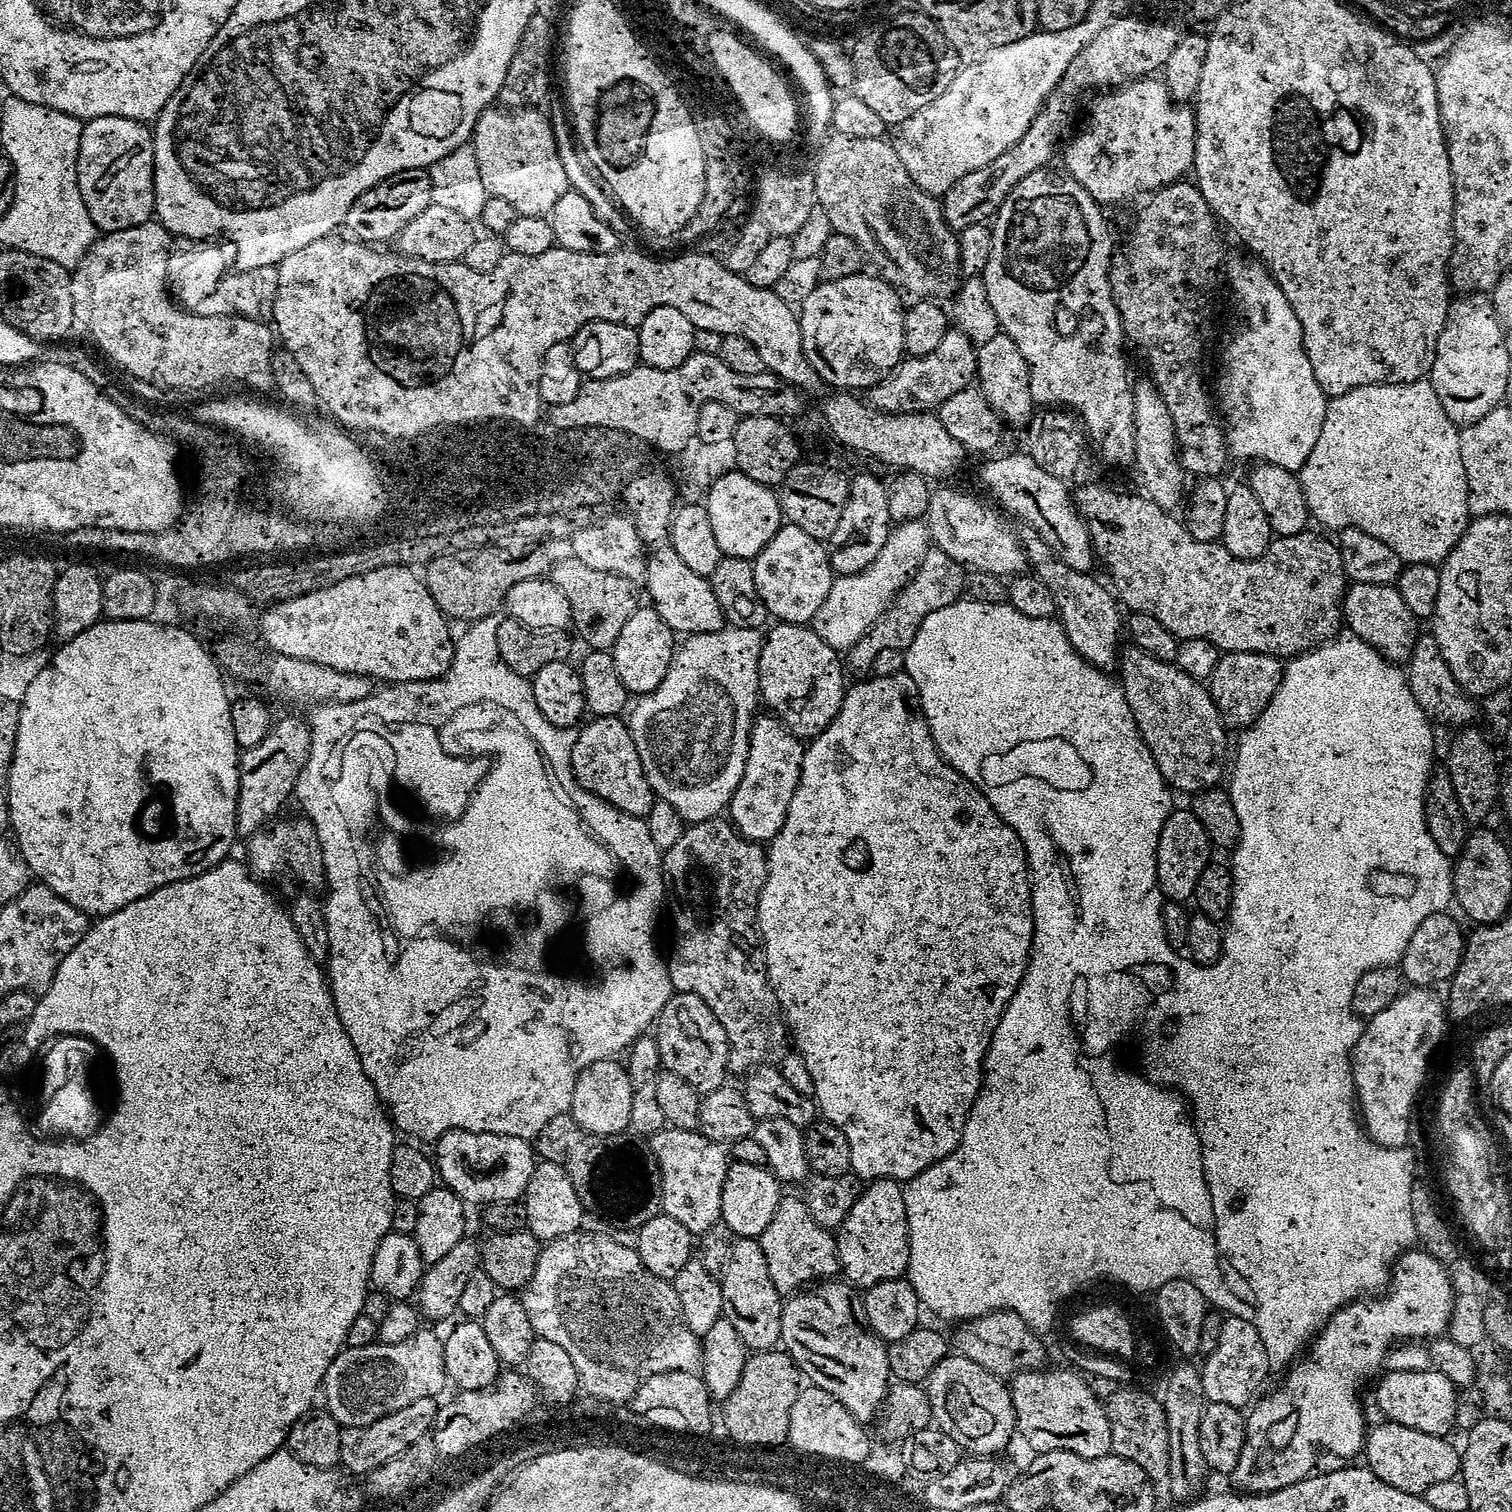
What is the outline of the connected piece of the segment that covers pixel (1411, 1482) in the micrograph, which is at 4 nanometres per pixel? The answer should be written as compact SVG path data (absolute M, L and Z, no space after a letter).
M1380 1422L1376 1429L1367 1433L1362 1449L1366 1467L1379 1480L1402 1490L1411 1496L1419 1496L1434 1482L1446 1482L1446 1478L1457 1478L1461 1453L1451 1444L1451 1439L1422 1434L1422 1430L1410 1430L1410 1426L1398 1426L1391 1422Z

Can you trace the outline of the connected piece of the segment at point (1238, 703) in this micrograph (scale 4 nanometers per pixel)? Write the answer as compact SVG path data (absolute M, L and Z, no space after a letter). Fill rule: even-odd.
M1257 652L1223 653L1212 675L1210 691L1225 725L1243 730L1254 723L1274 698L1281 675L1282 664L1275 656Z

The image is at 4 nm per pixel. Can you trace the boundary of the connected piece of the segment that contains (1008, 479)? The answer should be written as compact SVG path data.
M1020 452L1014 453L1013 456L1000 456L997 460L988 460L981 466L980 480L984 483L985 490L993 496L991 499L1005 513L1013 512L1014 515L1021 516L1024 519L1023 523L1033 528L1056 551L1056 557L1066 562L1066 566L1079 572L1092 572L1094 549L1088 533L1088 523L1076 507L1070 488L1068 492L1068 484L1042 470L1031 456Z

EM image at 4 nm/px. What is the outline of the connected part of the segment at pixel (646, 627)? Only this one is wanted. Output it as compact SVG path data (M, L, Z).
M641 606L630 614L626 626L622 626L622 634L618 634L616 643L610 651L614 658L614 666L618 666L618 678L622 678L622 686L630 694L652 692L666 678L666 670L670 670L672 655L678 647L677 637L672 628L656 613L651 606Z

